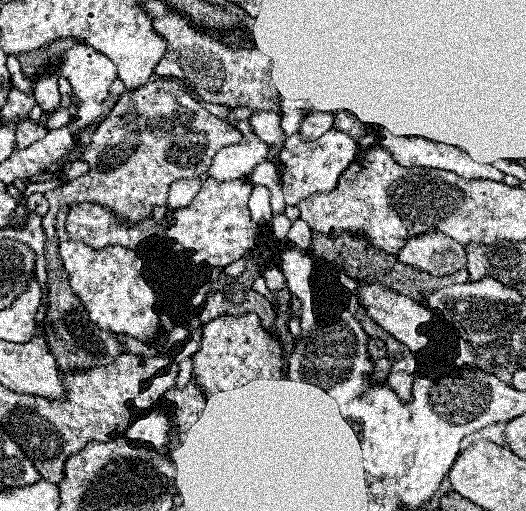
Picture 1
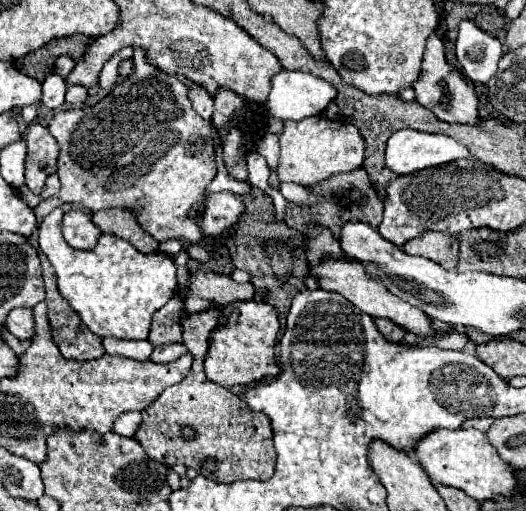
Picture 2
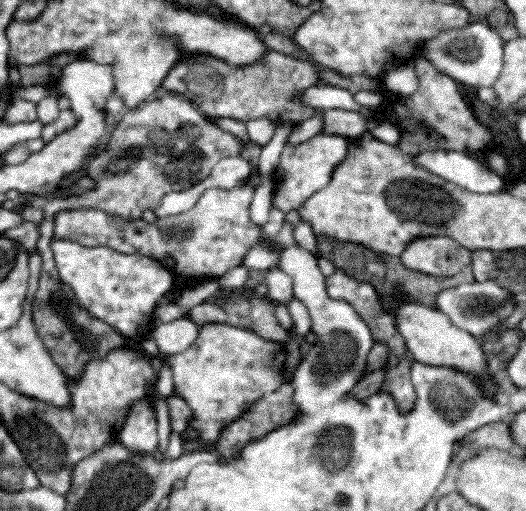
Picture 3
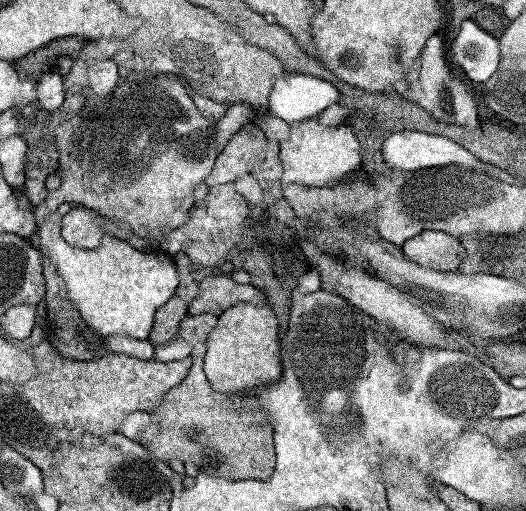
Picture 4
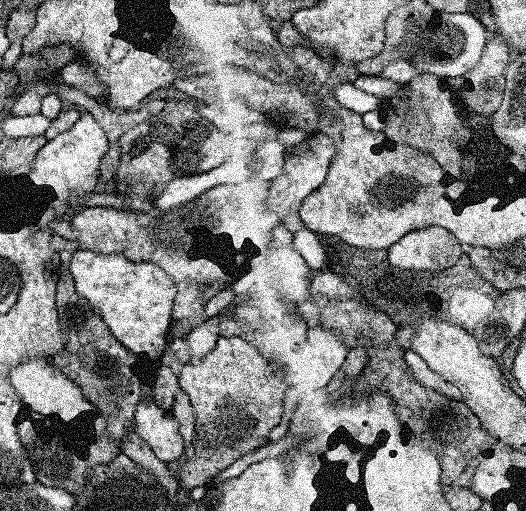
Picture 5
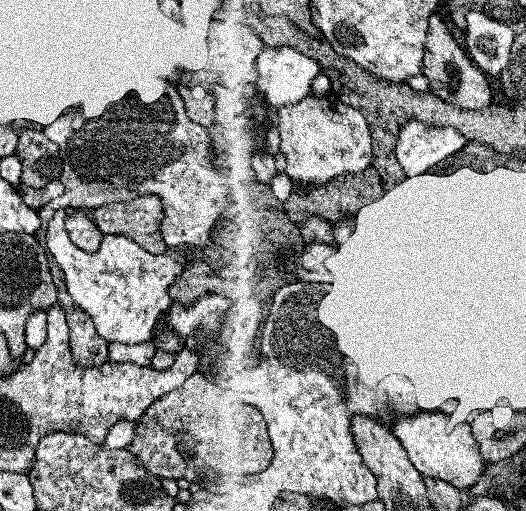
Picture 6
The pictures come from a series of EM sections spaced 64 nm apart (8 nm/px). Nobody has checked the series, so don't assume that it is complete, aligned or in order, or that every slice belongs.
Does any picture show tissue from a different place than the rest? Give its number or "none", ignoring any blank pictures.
none

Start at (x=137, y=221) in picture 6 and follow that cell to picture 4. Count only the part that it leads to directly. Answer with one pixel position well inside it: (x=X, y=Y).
(x=118, y=230)

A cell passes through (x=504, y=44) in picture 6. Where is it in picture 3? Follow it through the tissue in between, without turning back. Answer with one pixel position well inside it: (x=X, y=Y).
(x=473, y=55)

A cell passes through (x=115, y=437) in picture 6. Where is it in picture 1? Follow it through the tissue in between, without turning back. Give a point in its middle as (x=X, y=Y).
(x=151, y=430)

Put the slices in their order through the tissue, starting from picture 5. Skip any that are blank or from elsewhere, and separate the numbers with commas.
5, 3, 1, 4, 2, 6

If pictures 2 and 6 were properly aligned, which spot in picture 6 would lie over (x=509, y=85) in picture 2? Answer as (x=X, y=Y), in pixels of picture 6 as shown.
(x=520, y=74)

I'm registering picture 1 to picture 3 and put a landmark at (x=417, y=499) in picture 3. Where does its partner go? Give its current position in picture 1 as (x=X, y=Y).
(x=423, y=498)

